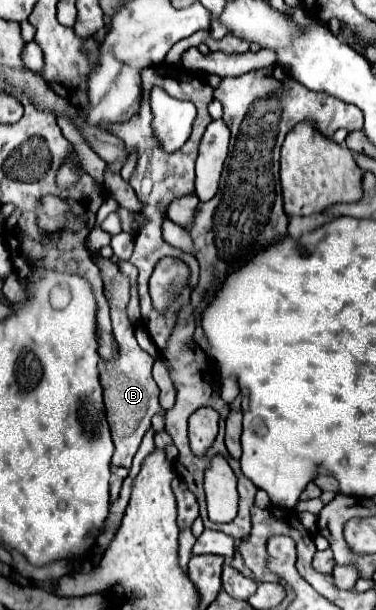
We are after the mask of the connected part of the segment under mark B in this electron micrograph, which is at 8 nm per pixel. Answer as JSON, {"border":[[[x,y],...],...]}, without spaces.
{"border":[[[107,258],[97,260],[97,268],[101,272],[105,290],[109,292],[109,306],[111,306],[111,326],[113,338],[117,342],[117,358],[113,362],[101,362],[101,386],[103,386],[103,400],[107,408],[107,422],[111,426],[111,436],[115,442],[115,456],[113,466],[131,468],[131,460],[145,436],[151,428],[151,418],[155,414],[163,414],[165,410],[159,406],[159,388],[151,378],[153,358],[143,352],[135,340],[135,328],[127,318],[127,302],[129,302],[129,278],[119,270],[119,266]]]}

